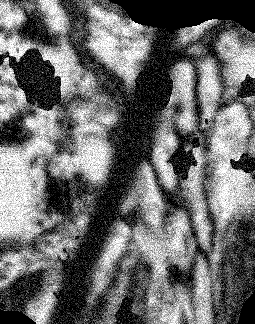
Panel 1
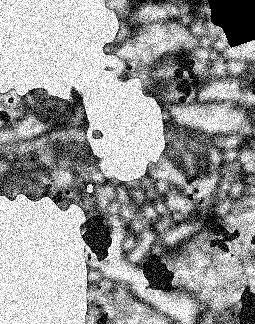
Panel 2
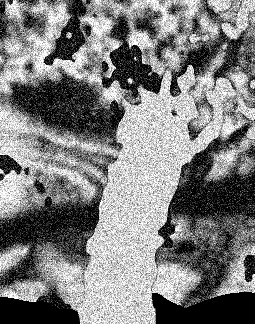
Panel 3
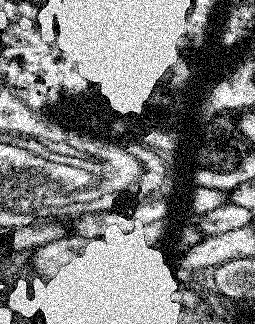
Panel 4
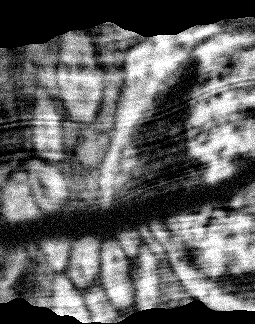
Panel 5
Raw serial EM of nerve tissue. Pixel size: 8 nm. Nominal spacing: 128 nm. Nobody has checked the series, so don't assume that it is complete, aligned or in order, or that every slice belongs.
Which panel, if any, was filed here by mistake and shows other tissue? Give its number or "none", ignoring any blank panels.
2

